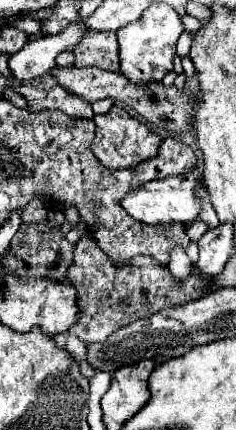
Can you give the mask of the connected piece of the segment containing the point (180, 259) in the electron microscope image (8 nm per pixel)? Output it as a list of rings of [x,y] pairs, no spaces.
[[[175,247],[175,251],[171,251],[171,261],[169,261],[167,267],[177,279],[183,279],[183,277],[189,277],[189,273],[193,269],[193,263],[189,261],[183,247]]]

